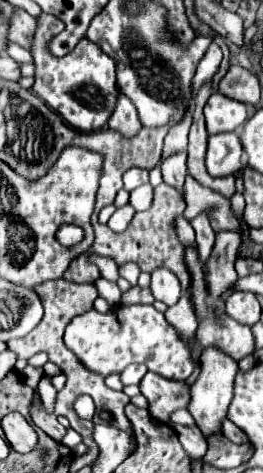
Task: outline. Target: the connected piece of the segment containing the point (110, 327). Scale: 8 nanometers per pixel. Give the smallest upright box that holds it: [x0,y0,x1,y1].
[64,304,197,380]

